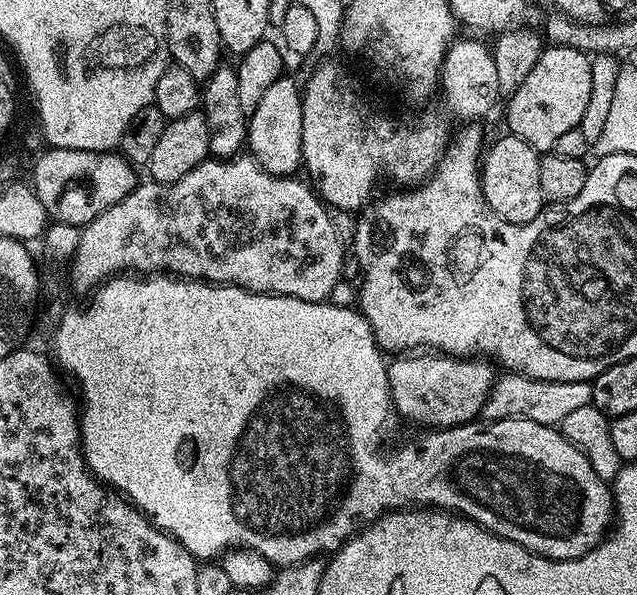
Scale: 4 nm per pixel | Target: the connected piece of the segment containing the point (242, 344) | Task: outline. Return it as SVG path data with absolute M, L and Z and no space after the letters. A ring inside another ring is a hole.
M166 273L155 274L152 276L114 276L108 282L97 287L92 291L89 307L86 310L69 310L61 318L61 323L57 326L57 331L53 334L53 354L51 358L54 363L62 371L66 370L71 377L77 381L77 386L81 389L81 398L79 397L79 417L81 420L81 453L85 455L85 465L89 467L89 473L97 479L98 482L106 487L112 488L116 493L124 496L128 501L132 502L158 530L164 530L165 533L176 538L177 543L183 548L187 548L187 552L198 560L213 560L222 552L228 551L230 548L240 548L243 550L254 550L259 556L266 558L268 562L273 563L274 567L284 568L287 566L295 566L299 562L308 562L310 558L321 555L329 556L341 549L358 530L369 525L370 522L376 522L383 514L388 514L390 510L403 510L406 508L440 508L448 510L462 518L469 518L473 522L477 522L493 534L498 534L501 538L511 540L515 544L519 544L523 548L532 550L533 553L541 555L543 558L578 558L587 552L591 552L599 545L602 538L610 533L611 527L615 522L615 507L613 505L613 492L608 481L600 479L592 468L591 460L584 454L580 448L571 442L571 440L561 434L560 429L556 425L545 426L543 423L536 423L535 420L523 418L500 418L498 422L486 421L485 426L477 426L478 424L466 424L463 426L452 426L446 430L430 429L422 438L417 438L414 442L405 442L398 448L397 454L392 454L389 450L381 450L381 434L385 434L389 430L389 417L394 417L393 398L389 394L389 368L387 365L386 355L378 346L371 324L367 321L360 309L349 306L332 306L332 301L323 302L304 302L298 298L288 298L287 296L279 296L278 294L256 294L250 290L244 290L238 286L230 286L228 284L214 284L211 282L202 282L200 280L190 280L187 278L178 278L170 276ZM190 442L193 445L193 463L188 466L187 463L181 462L181 449Z

